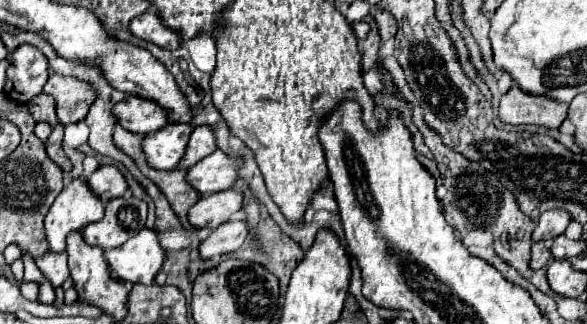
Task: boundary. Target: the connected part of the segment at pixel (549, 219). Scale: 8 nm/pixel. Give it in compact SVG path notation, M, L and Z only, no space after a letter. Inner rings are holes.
M549 210L545 214L541 214L537 228L533 230L533 242L539 240L551 240L555 236L561 236L567 228L567 224L571 222L569 214L565 214L565 210Z

